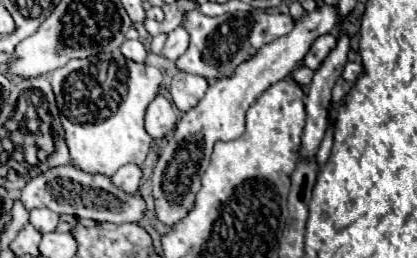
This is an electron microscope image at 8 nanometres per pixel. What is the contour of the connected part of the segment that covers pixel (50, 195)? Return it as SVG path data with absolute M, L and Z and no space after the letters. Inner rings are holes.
M57 166L57 168L51 168L49 172L43 172L31 178L27 186L21 190L21 202L27 210L43 206L57 214L71 214L71 216L79 216L87 220L113 222L113 224L139 222L147 212L147 204L139 192L127 194L115 188L109 176L89 174L75 166Z

